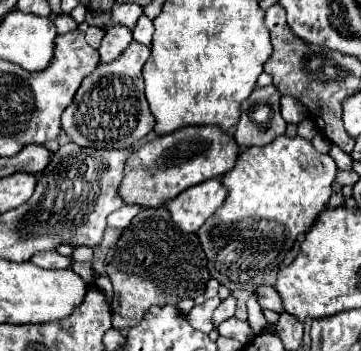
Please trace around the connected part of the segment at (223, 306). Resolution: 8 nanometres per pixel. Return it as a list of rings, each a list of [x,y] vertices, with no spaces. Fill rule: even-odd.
[[[233,296],[225,298],[225,300],[219,304],[219,308],[215,310],[215,314],[213,314],[213,322],[215,322],[215,326],[221,324],[223,320],[231,318],[231,316],[235,314],[235,306],[237,306],[237,300],[235,300]]]

